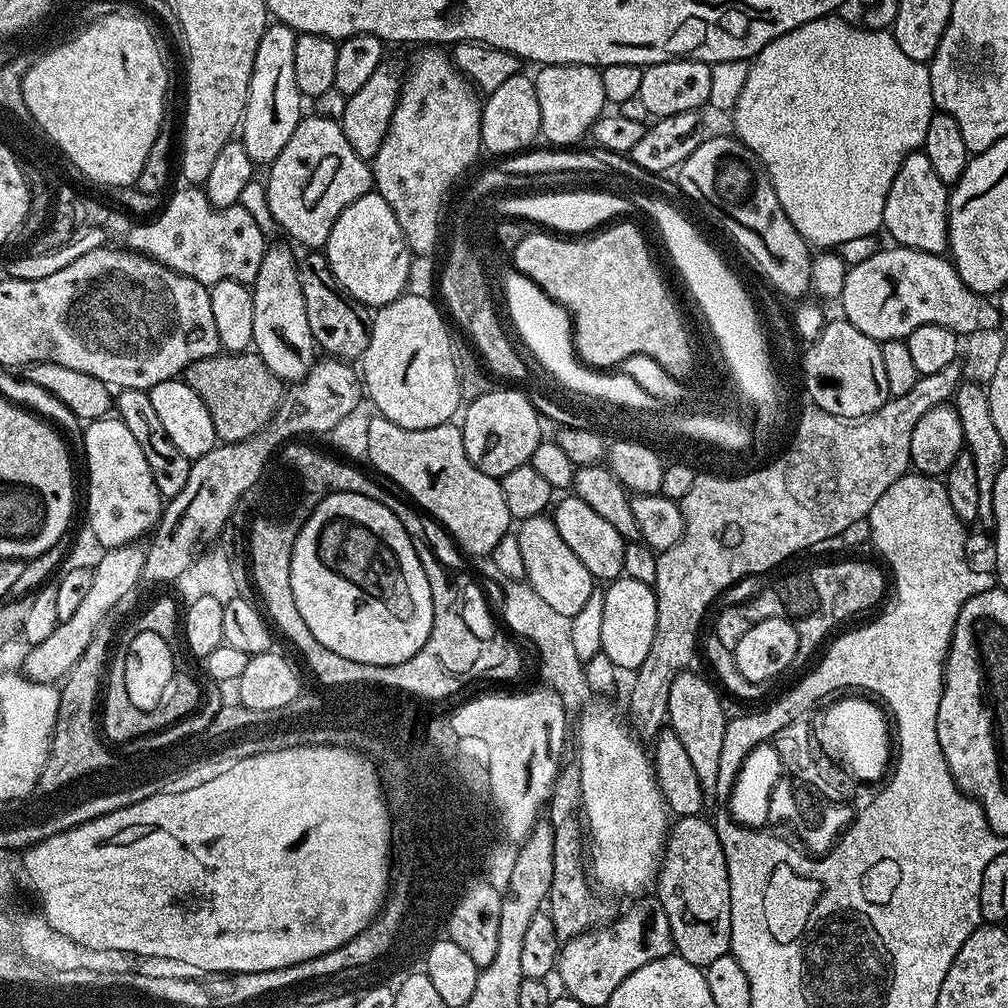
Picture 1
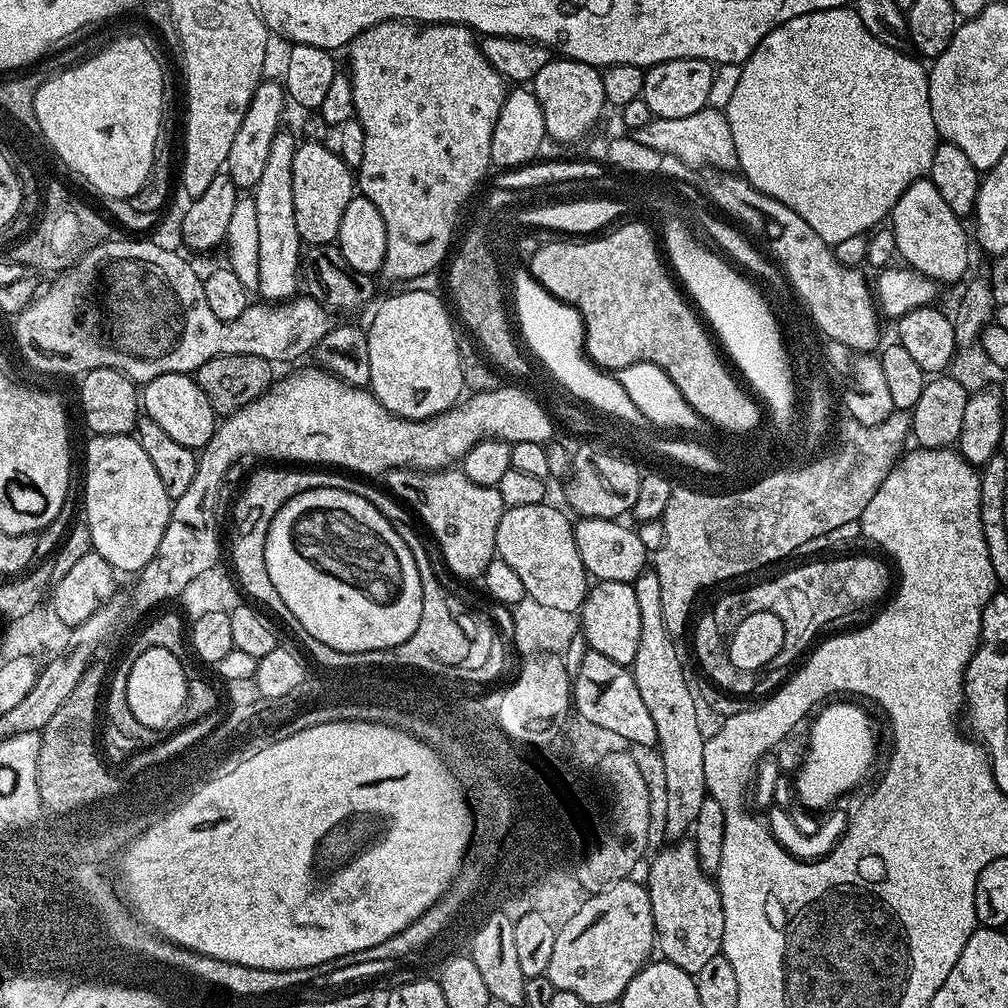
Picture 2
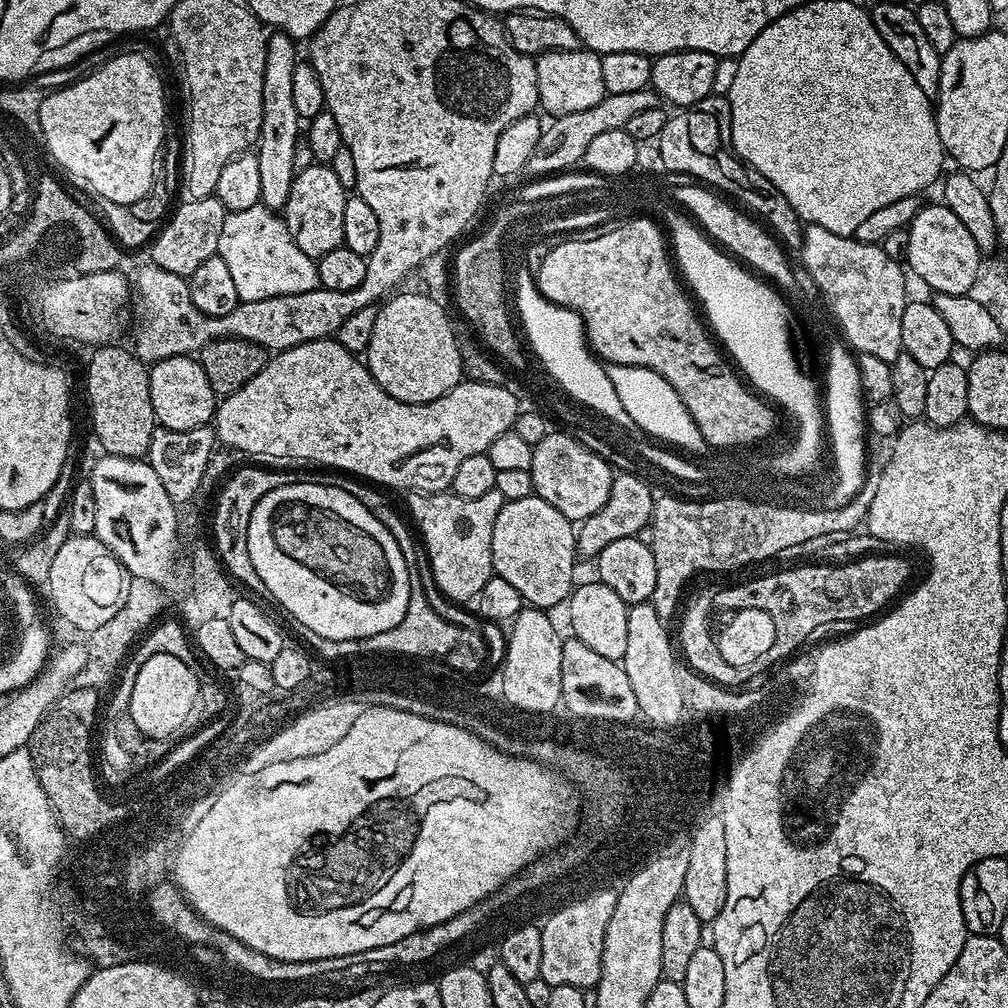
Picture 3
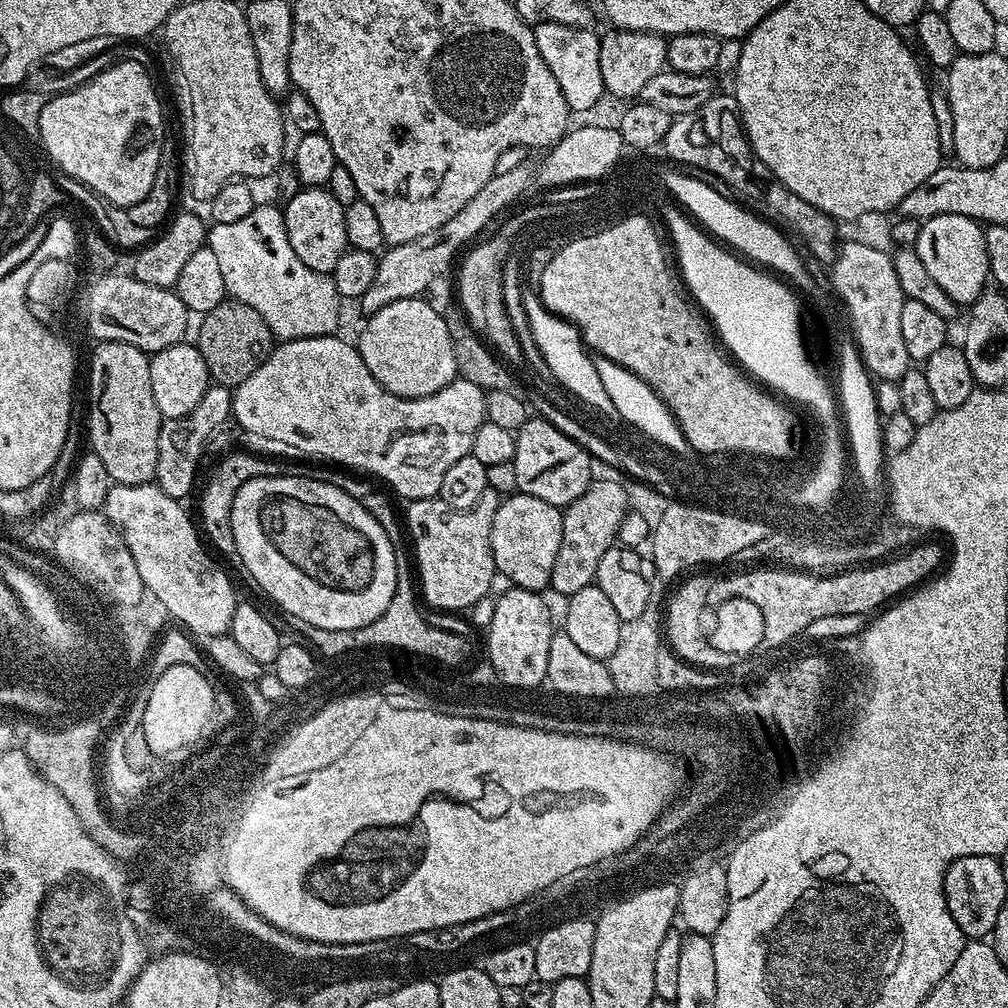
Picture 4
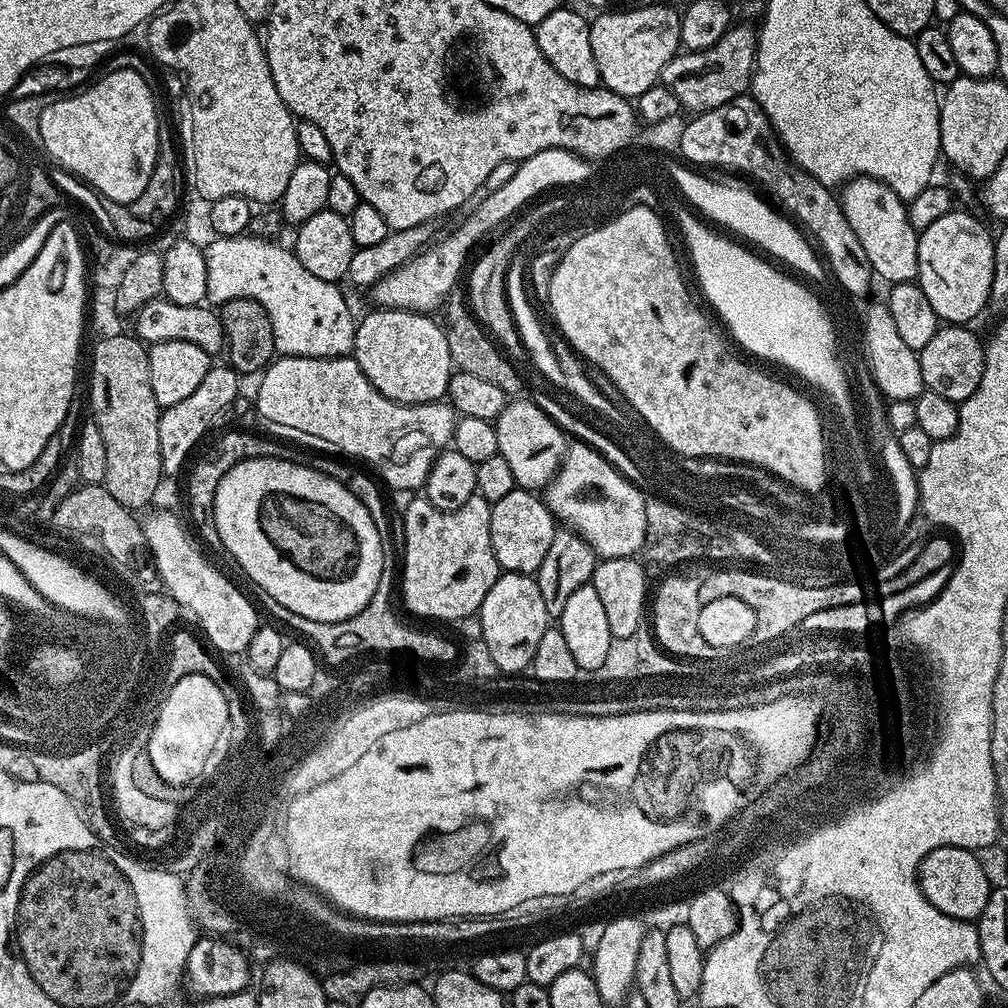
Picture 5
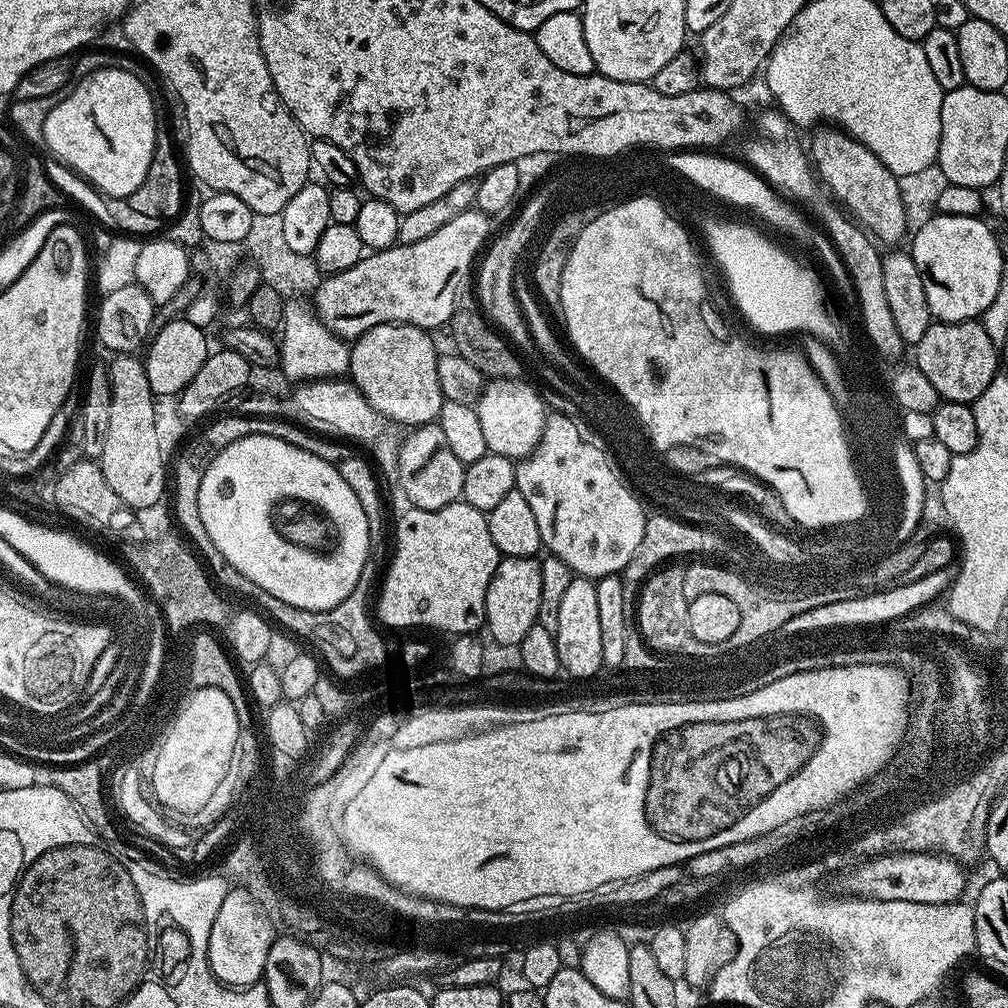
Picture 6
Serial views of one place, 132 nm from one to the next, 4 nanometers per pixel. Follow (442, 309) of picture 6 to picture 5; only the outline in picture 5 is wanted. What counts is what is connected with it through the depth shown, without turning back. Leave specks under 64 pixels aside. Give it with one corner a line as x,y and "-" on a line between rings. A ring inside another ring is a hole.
565,148
542,150
530,158
519,161
514,178
510,178
510,182
498,186
498,190
488,192
485,200
453,230
452,236
446,237
444,241
441,239
435,246
429,247
419,258
403,264
398,270
386,274
386,278
373,284
370,289
373,305
382,308
405,308
408,312
435,313
435,308
437,311
447,300
450,290
457,287
459,280
456,279
459,278
460,271
464,268
464,259
467,258
468,251
487,232
494,231
499,224
507,225
509,223
507,220
512,215
511,220
525,206
531,205
537,198
543,197
553,190
560,190
565,186
583,185
589,179
588,167
590,164
585,157

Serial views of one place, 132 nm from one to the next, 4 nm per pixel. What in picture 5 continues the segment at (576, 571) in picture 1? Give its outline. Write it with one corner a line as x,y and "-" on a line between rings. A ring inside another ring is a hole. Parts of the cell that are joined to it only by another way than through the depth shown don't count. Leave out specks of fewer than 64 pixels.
518,486
510,490
506,498
498,498
498,502
492,505
490,546
494,550
494,558
505,572
531,576
540,569
542,561
546,559
557,527
558,521
543,499
535,491

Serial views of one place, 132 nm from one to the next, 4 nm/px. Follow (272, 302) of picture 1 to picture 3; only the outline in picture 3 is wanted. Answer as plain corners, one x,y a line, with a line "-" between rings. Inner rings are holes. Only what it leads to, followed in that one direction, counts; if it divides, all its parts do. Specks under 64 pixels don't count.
273,31
266,46
266,70
262,74
262,126
254,154
258,158
258,171
262,177
260,203
270,211
279,213
290,198
290,186
296,176
294,146
302,139
302,121
294,106
293,79
297,41
284,32

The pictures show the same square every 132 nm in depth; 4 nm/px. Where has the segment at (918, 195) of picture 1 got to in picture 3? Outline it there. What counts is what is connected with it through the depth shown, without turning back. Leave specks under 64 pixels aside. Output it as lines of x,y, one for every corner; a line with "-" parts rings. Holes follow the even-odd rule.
936,202
929,206
921,207
921,210
914,219
912,223
908,225
907,229
908,234
908,255
906,257
907,267
910,269
912,267
912,272
921,280
924,284
929,284
932,287
931,291
933,293
941,292
942,294
954,294
955,296
967,296
971,290
971,287
974,286
975,280
978,278
982,271
982,265
980,265
980,259
982,259
982,253
978,245
974,242
974,238
970,238
970,233
966,230
966,226
962,226
962,222
958,222
958,217
951,212
950,209
944,207
943,203

